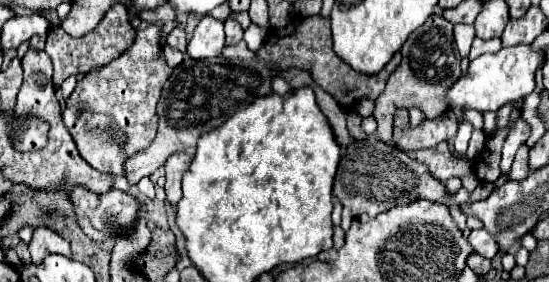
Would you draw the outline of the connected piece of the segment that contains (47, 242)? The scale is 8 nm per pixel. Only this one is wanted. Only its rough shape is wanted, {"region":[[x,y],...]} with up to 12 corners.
{"region":[[34,230],[32,264],[48,254],[70,256],[70,244],[54,230]]}

